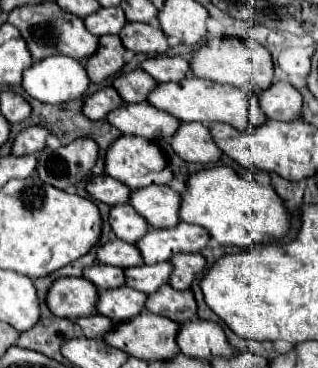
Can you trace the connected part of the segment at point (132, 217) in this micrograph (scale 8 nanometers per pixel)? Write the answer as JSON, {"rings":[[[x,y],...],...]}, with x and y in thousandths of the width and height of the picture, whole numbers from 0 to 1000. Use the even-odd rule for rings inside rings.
{"rings":[[[412,557],[349,563],[343,601],[349,601],[355,633],[399,660],[431,660],[431,649],[443,649],[469,622],[462,601]]]}

